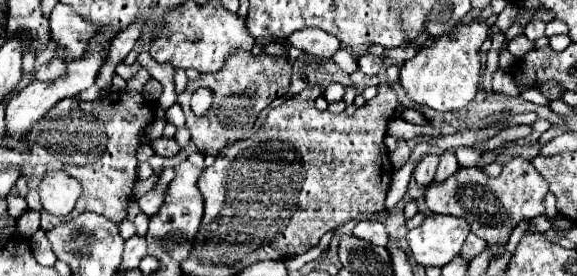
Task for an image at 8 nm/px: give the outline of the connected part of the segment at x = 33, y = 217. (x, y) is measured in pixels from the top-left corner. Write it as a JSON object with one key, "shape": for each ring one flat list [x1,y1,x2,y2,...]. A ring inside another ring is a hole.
{"shape":[[25,211,19,219,17,219,17,233,23,237,33,237,33,233,39,229,39,219,41,213,39,211]]}

